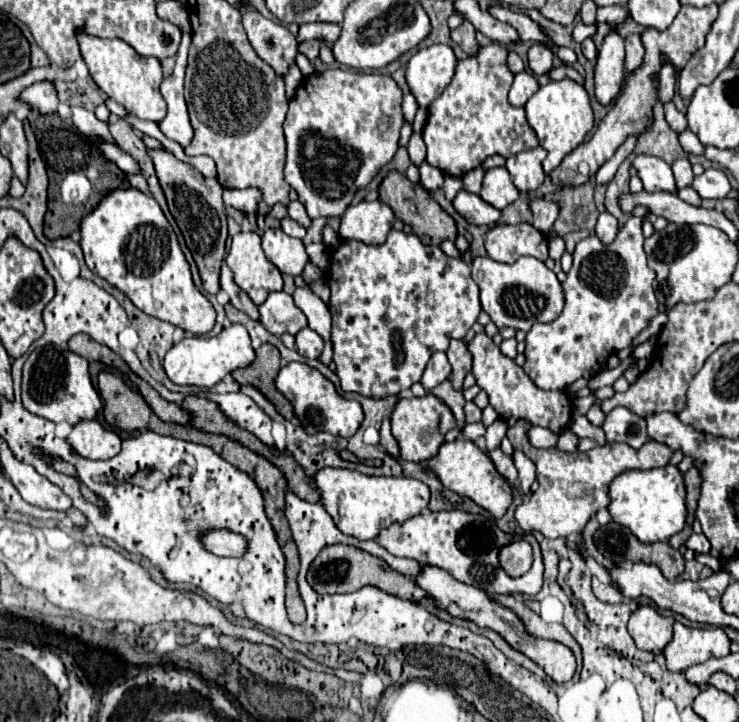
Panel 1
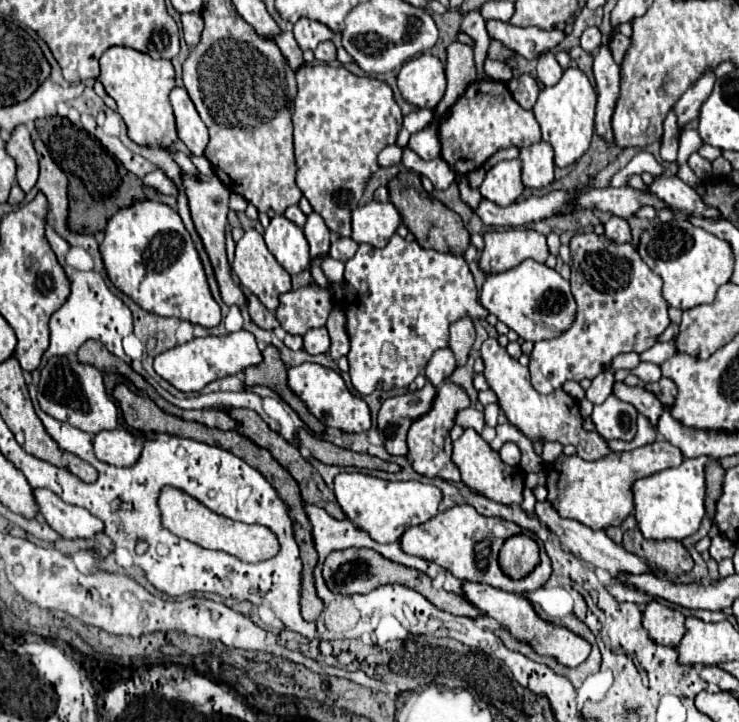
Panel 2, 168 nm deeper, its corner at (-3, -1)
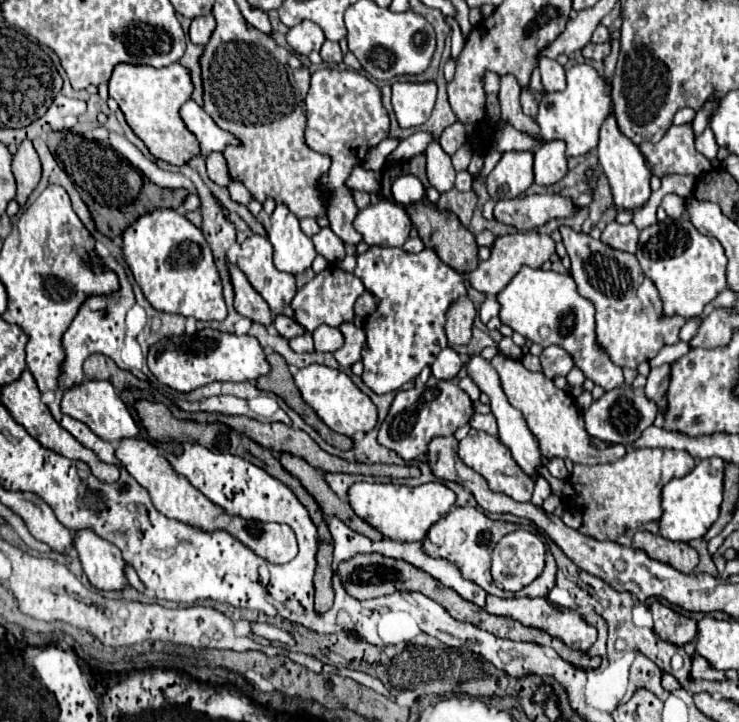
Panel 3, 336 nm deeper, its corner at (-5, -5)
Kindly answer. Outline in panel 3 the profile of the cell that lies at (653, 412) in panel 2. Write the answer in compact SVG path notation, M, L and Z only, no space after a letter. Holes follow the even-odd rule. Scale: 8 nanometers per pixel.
M523 266L505 286L505 290L497 294L497 300L501 304L499 318L503 324L511 326L515 332L531 342L541 344L543 348L551 344L561 346L571 354L575 366L585 374L585 378L593 380L603 390L623 386L623 370L613 364L609 354L605 354L597 342L595 306L577 292L577 284L569 274L557 274L553 270L543 272L541 268ZM543 326L549 330L547 336L541 336L539 332Z

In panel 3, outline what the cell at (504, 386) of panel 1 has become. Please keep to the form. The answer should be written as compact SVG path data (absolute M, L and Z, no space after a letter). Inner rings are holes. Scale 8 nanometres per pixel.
M497 354L491 360L491 364L497 368L501 376L501 384L509 398L509 404L521 410L529 430L539 440L541 454L545 458L569 458L573 464L609 464L625 456L625 446L621 444L607 450L597 450L589 444L585 436L585 422L579 408L575 406L575 400L563 390L559 390L549 378L545 378L545 374L529 372L519 360L513 360L503 354Z

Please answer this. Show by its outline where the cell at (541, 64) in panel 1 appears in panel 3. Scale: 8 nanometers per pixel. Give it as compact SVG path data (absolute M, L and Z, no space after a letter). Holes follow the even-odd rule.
M543 56L539 62L539 70L541 70L541 80L543 80L545 92L565 90L565 70L557 60Z

